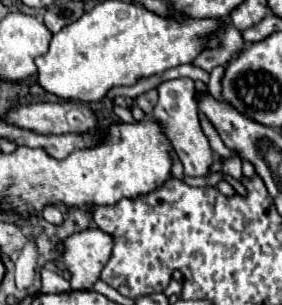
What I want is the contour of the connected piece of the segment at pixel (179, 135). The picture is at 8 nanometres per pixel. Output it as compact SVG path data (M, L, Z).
M176 78L176 80L164 80L158 84L158 104L152 112L152 118L160 124L162 132L168 136L174 152L178 154L184 174L186 176L206 176L212 164L212 148L208 144L208 138L204 136L200 122L198 122L198 104L194 98L194 80L192 78Z

